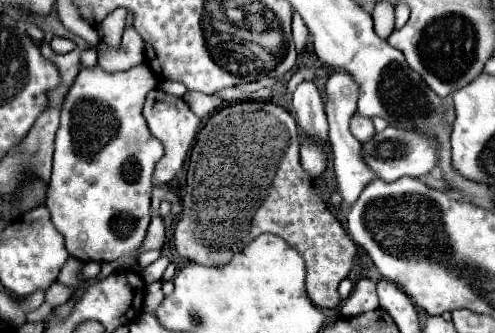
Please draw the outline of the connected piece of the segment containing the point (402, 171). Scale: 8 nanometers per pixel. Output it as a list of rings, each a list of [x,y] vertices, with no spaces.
[[[386,127],[382,133],[376,133],[370,141],[362,143],[362,159],[376,173],[378,179],[390,183],[400,177],[422,177],[436,167],[436,141],[430,135],[420,135],[418,131],[396,131],[396,127]]]

